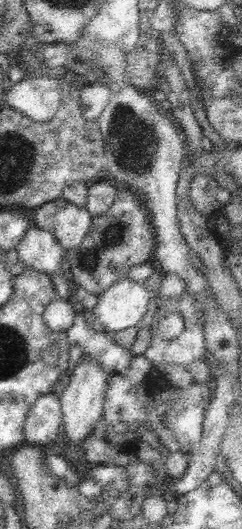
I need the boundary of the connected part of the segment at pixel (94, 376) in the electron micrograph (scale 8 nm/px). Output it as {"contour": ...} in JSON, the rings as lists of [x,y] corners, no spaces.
{"contour":[[[84,357],[73,369],[68,380],[68,385],[61,393],[61,410],[63,413],[64,429],[67,436],[81,445],[81,441],[90,433],[92,433],[95,425],[100,421],[103,415],[103,403],[107,389],[108,375],[104,372],[104,368],[100,366],[100,362],[95,359]]]}

